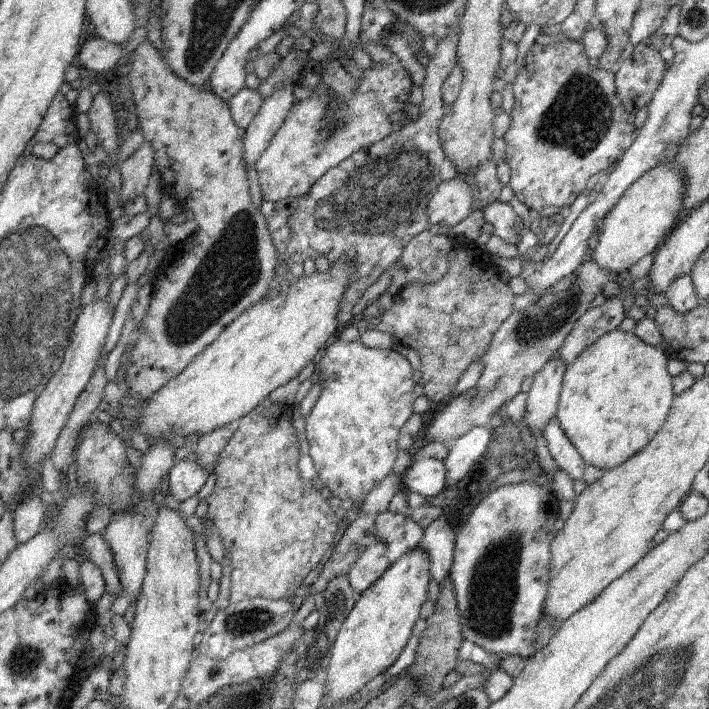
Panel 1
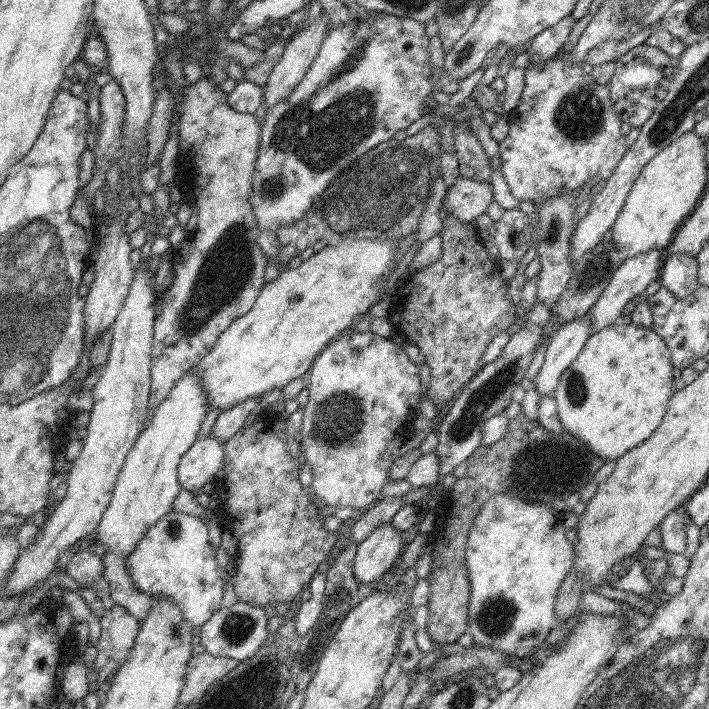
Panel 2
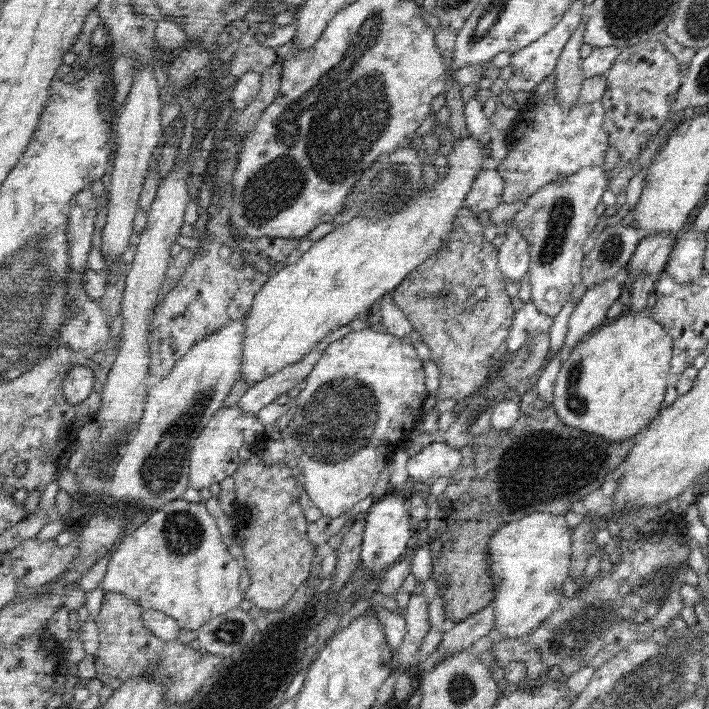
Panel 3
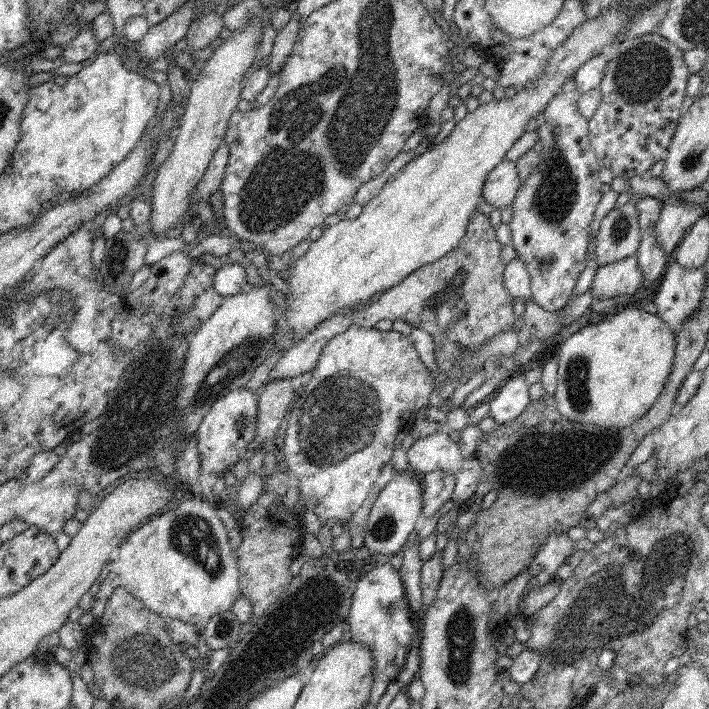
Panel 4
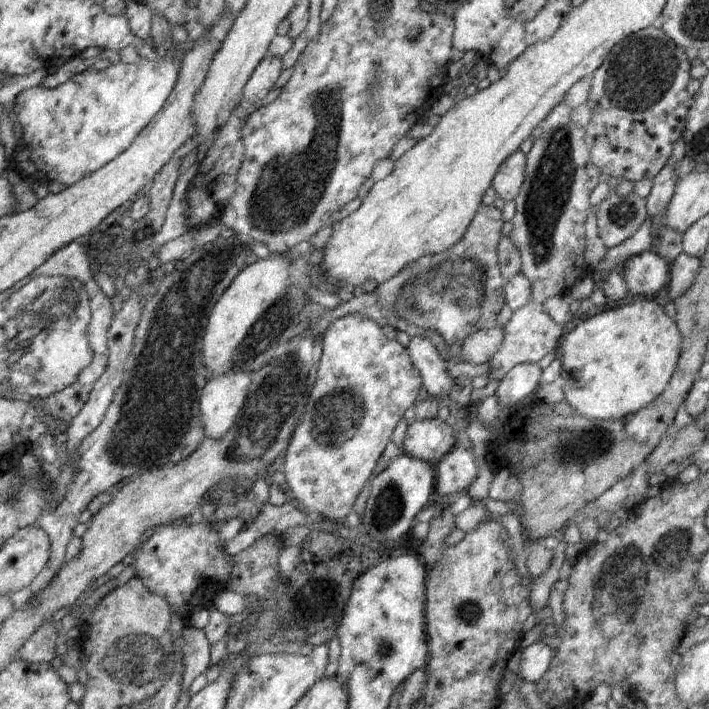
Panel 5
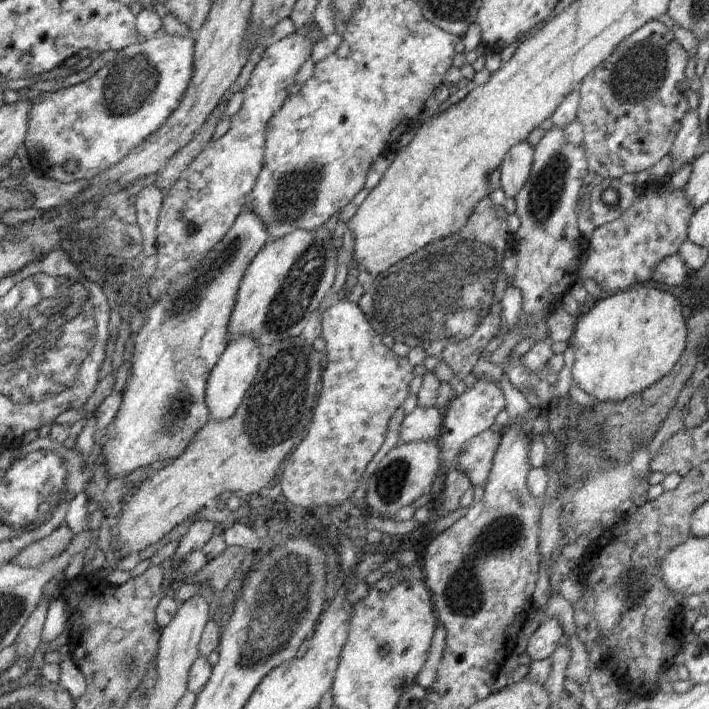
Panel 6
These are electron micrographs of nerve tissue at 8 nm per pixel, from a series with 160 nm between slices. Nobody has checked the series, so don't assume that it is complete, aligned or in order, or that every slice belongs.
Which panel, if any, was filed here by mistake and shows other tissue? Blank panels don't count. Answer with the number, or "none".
none

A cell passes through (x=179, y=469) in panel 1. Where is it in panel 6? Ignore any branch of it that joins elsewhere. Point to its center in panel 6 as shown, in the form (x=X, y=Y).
(x=234, y=373)

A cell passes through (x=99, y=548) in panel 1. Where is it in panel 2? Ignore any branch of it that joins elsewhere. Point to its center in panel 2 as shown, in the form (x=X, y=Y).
(x=122, y=590)

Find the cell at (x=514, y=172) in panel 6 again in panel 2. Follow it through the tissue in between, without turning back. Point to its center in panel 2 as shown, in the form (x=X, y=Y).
(x=466, y=200)

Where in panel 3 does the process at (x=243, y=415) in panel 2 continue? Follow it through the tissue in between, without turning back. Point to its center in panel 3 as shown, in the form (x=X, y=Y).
(x=260, y=395)

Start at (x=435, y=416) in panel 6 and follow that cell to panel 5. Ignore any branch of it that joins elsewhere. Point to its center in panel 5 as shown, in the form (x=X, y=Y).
(x=429, y=440)

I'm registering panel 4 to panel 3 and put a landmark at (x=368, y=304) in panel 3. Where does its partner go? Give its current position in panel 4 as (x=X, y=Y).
(x=368, y=304)

